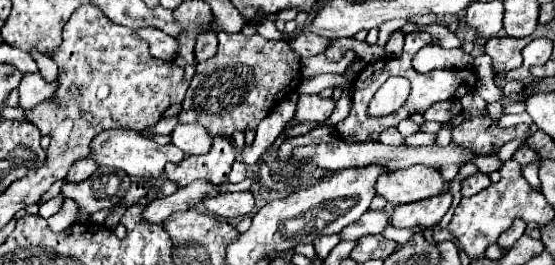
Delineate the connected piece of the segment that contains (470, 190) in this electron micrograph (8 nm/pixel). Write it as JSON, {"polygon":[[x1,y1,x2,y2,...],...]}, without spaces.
{"polygon":[[476,173,476,175,470,175,470,177,466,177,466,179,462,181,462,189,460,189,460,193,462,193,462,197,472,197,472,195,480,193,482,189,486,189,488,185,490,185,488,175]]}

